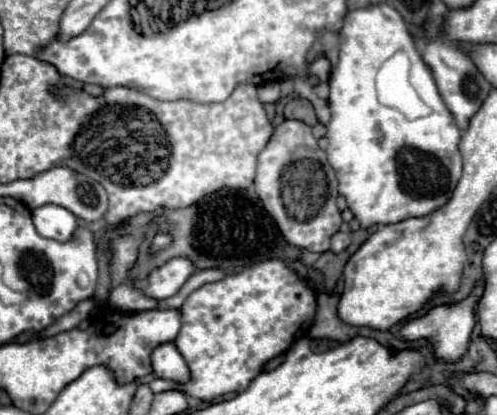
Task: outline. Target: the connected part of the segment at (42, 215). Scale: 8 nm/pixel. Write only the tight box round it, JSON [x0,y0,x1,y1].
[32,205,78,241]

